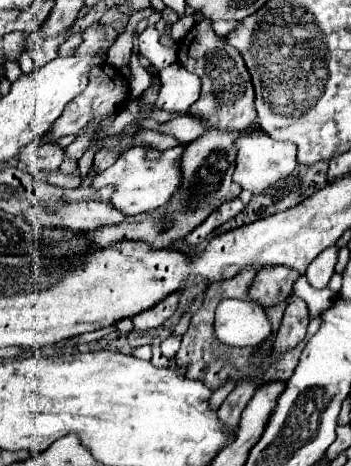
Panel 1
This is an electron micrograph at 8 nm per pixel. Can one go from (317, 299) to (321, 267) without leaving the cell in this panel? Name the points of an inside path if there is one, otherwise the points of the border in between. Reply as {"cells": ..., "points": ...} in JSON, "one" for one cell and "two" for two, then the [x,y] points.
{"cells":"two","points":[[305,275],[305,277],[308,279],[308,282],[310,282],[310,284],[314,286],[314,288],[322,289],[328,287]]}

